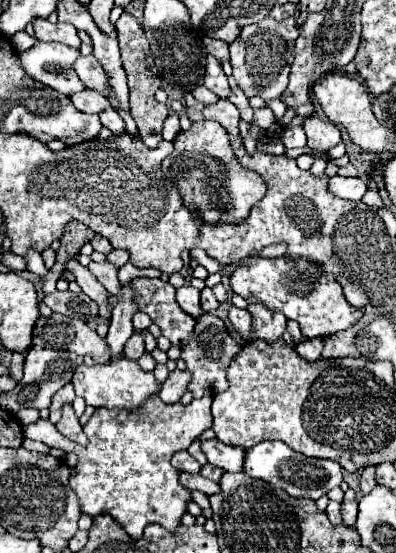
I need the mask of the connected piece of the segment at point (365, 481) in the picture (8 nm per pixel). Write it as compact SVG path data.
M366 466L364 470L362 470L362 474L360 474L360 490L362 490L362 494L366 494L366 492L370 492L370 488L376 484L376 480L374 480L374 466Z

